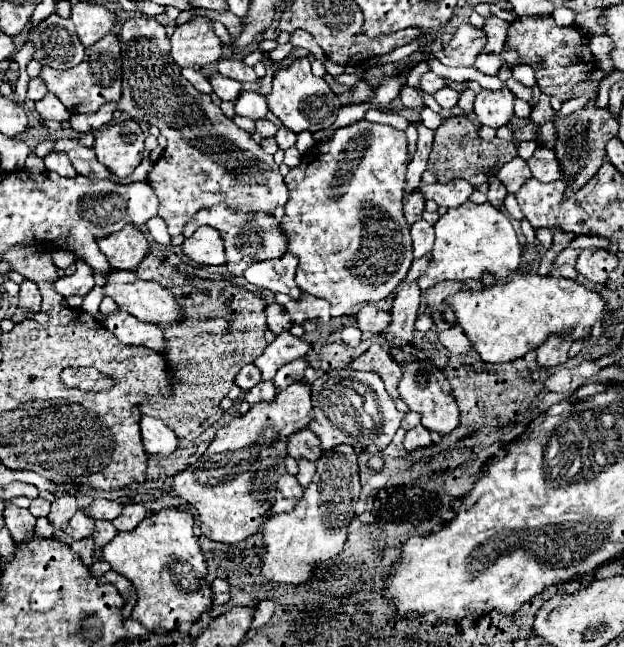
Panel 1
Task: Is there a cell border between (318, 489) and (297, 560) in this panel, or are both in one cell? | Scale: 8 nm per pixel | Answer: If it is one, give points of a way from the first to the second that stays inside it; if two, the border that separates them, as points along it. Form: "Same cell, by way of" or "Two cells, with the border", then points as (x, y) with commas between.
Same cell, by way of (308, 523)

